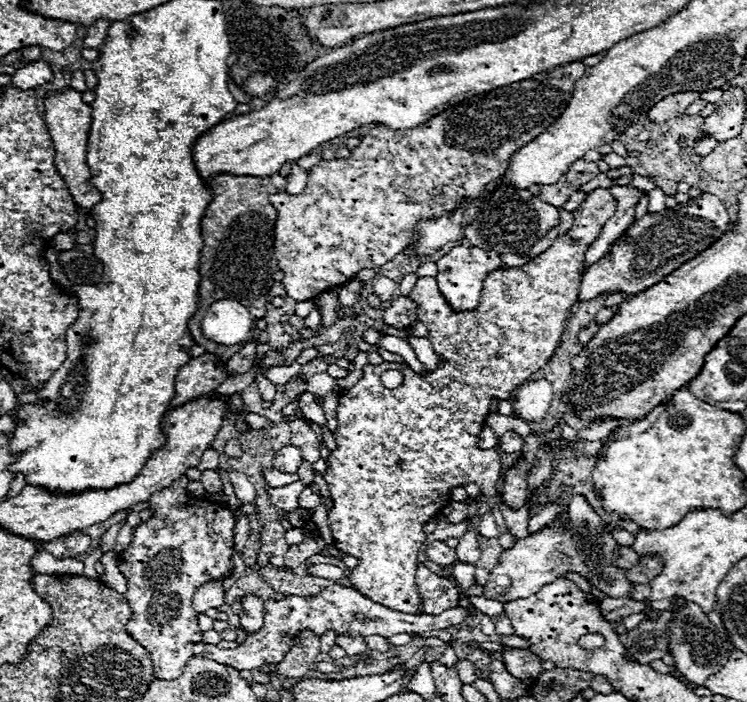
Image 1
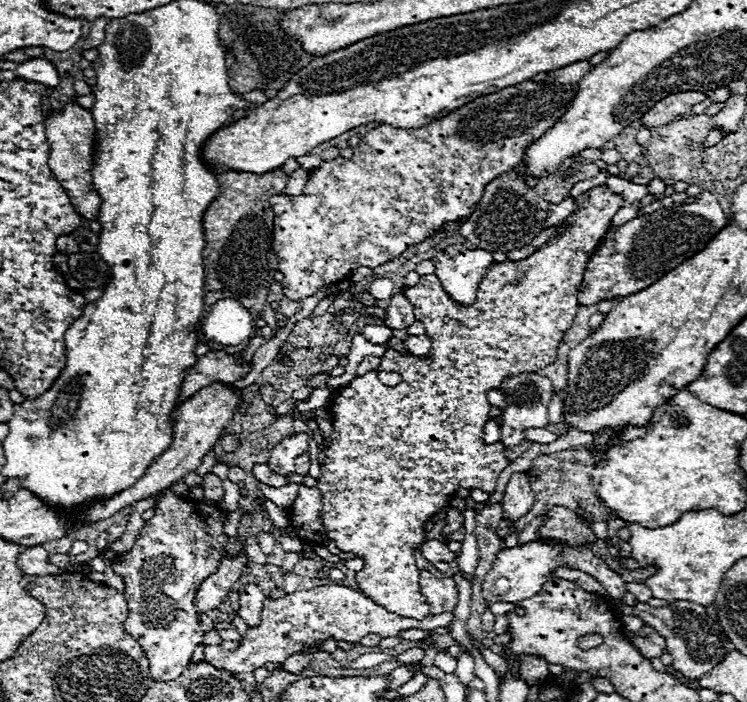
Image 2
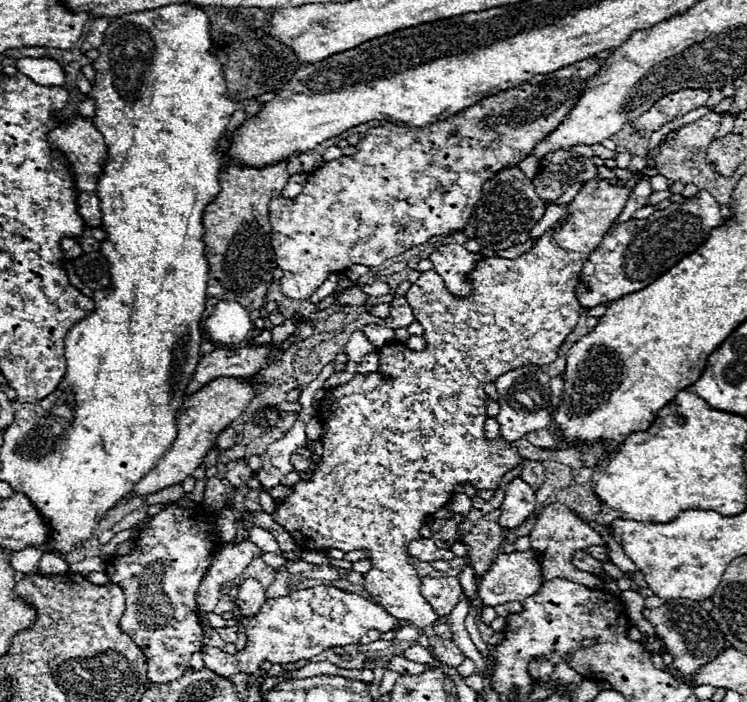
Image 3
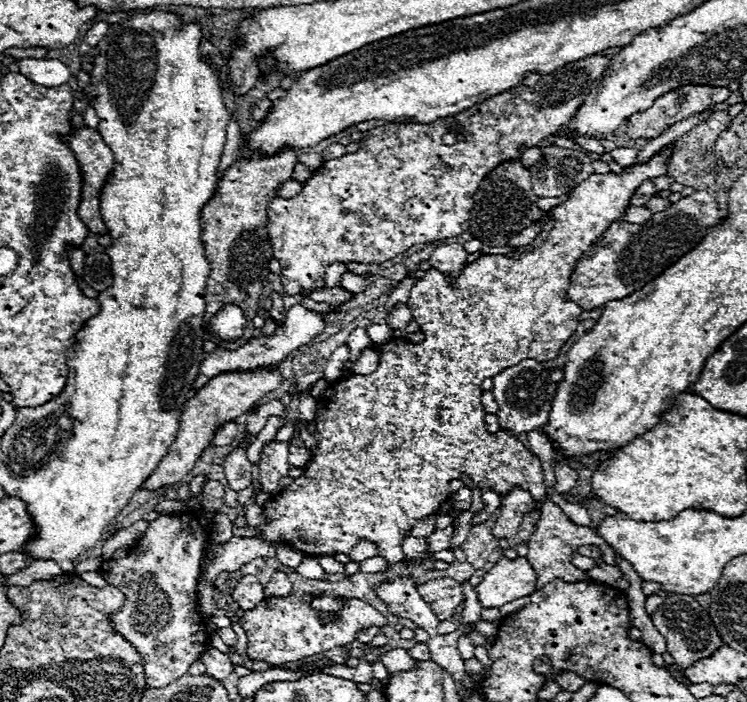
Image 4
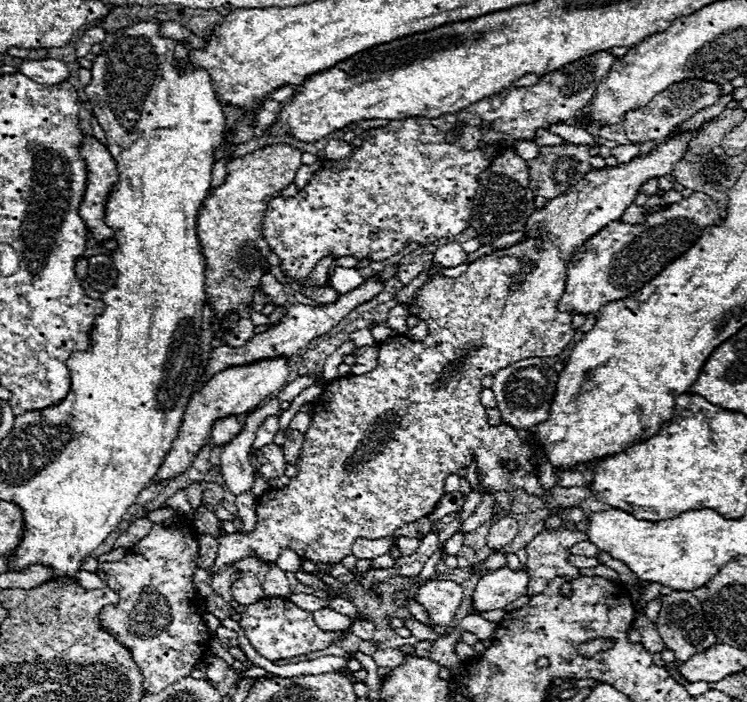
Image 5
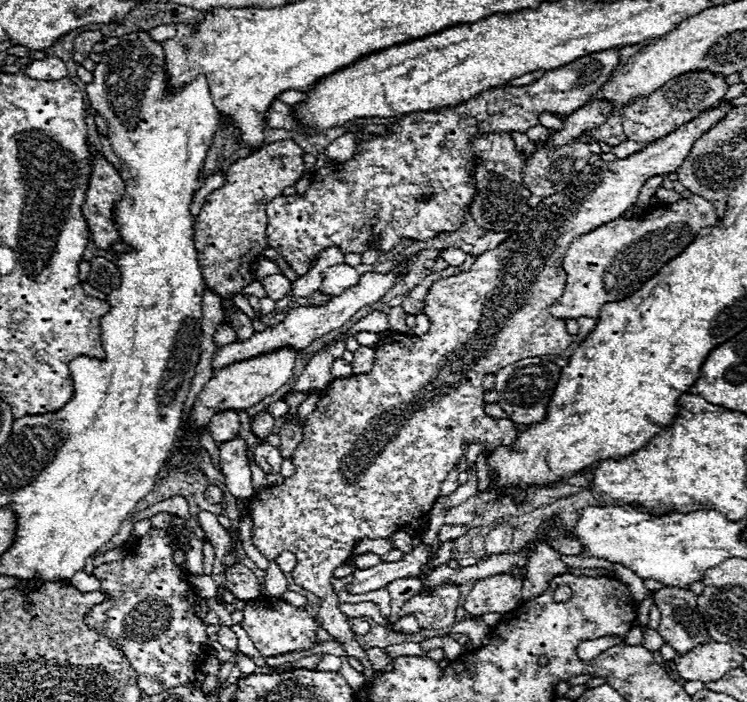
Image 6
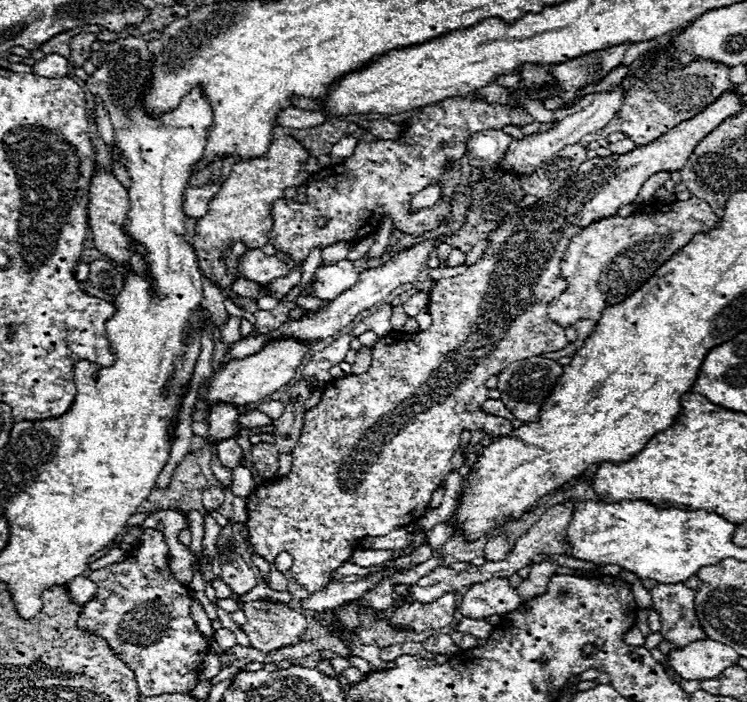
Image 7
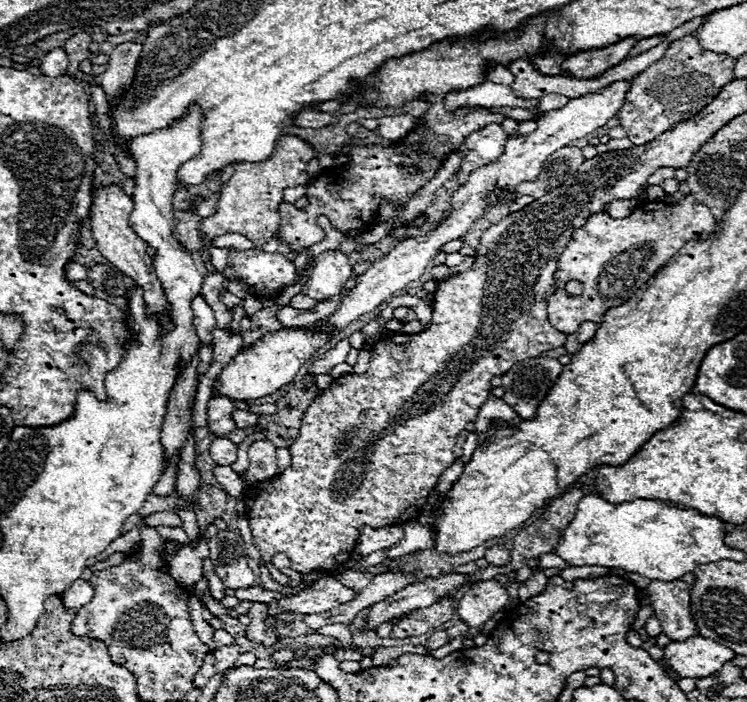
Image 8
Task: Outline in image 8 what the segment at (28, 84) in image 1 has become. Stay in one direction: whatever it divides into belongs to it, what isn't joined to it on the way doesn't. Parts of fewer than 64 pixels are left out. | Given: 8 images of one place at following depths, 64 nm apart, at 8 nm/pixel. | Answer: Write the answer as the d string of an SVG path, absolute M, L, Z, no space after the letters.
M56 48L44 56L40 62L40 72L44 76L64 76L68 72L68 56L62 48Z

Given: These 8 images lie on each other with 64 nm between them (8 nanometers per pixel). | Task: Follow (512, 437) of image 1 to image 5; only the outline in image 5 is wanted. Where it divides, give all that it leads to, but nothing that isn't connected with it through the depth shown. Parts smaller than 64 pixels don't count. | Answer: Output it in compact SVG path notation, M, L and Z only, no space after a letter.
M526 358L522 362L514 362L498 370L498 374L494 374L492 392L496 396L502 422L510 424L516 430L530 430L540 422L548 420L548 410L556 392L556 380L558 374L540 358Z

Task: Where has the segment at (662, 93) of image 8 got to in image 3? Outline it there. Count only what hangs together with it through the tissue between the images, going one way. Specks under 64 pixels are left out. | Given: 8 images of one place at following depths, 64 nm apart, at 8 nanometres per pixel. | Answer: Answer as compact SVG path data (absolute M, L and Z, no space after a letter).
M680 90L680 92L668 94L666 98L660 98L646 114L638 116L634 120L634 126L636 126L636 130L656 132L664 124L704 106L708 98L710 98L710 94L706 90Z

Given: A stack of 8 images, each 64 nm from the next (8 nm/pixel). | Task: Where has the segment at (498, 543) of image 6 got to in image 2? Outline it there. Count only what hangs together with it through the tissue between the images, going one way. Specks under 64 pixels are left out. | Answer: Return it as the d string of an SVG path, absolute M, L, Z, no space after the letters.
M514 472L508 480L508 486L502 498L502 508L504 508L502 518L516 522L520 516L528 512L532 504L534 504L534 494L530 490L530 480L526 472Z

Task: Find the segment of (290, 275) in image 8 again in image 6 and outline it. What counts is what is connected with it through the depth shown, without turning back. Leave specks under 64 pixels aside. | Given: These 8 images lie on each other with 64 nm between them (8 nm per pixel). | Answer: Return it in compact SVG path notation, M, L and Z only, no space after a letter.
M258 258L254 262L254 274L258 280L270 276L270 274L278 274L278 266L274 260L268 260L268 258Z

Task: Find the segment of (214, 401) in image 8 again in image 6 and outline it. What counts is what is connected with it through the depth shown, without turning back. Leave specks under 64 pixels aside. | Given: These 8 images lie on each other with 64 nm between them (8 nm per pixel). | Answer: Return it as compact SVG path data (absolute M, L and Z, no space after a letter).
M234 410L228 412L220 412L216 414L210 424L208 424L208 432L216 442L228 442L234 440L240 432L240 420L238 414Z

